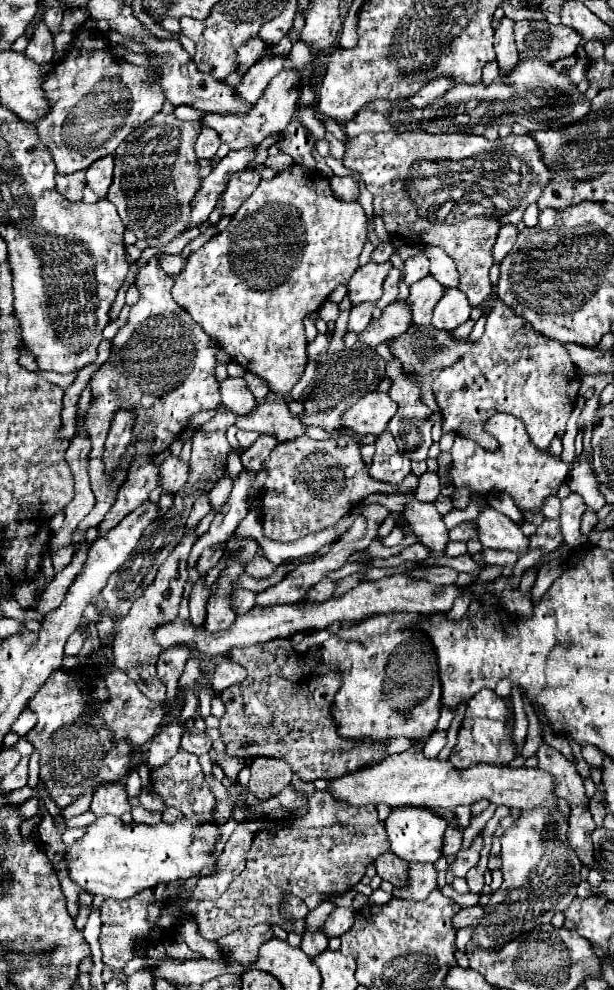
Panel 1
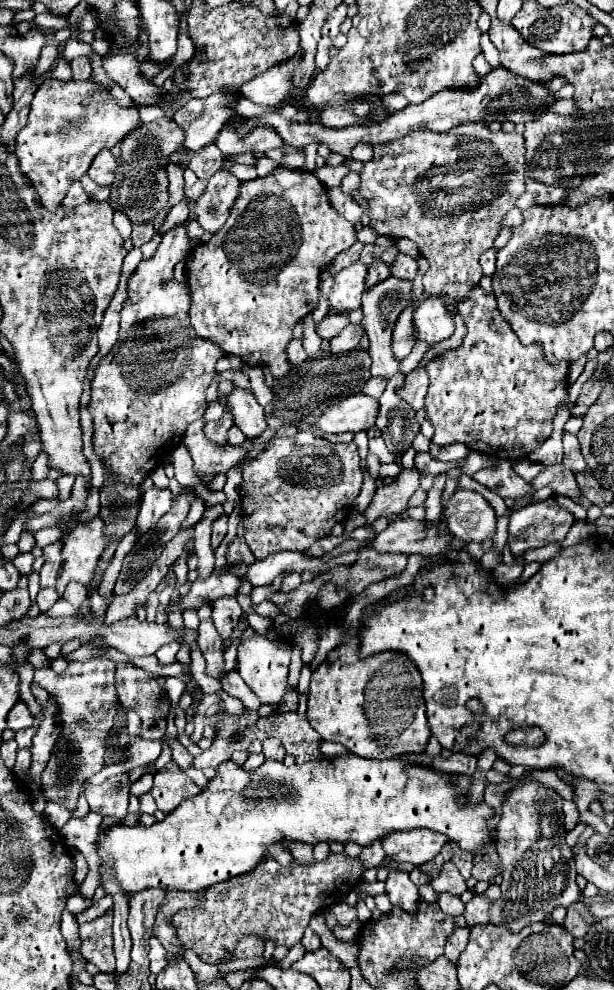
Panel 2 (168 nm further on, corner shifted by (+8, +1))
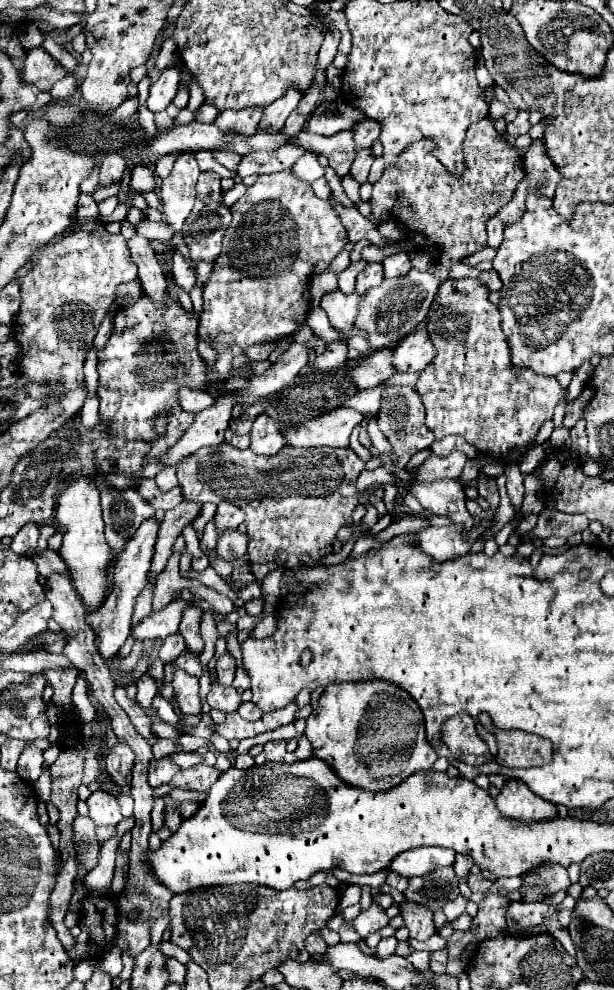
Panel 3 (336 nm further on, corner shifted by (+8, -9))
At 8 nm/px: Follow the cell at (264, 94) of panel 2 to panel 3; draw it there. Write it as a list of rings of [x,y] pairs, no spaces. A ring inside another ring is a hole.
[[[249,107],[249,109],[241,109],[241,111],[225,109],[217,115],[215,125],[225,133],[253,135],[253,131],[257,129],[257,125],[261,121],[261,113],[263,113],[261,107]]]

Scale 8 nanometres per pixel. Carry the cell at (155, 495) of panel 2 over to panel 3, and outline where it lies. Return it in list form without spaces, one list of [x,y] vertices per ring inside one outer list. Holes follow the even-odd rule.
[[[147,519],[147,521],[141,523],[141,527],[135,531],[135,535],[123,547],[123,551],[115,557],[115,573],[113,573],[115,583],[113,583],[111,593],[105,599],[105,605],[95,615],[91,615],[87,619],[87,623],[91,625],[91,629],[97,635],[97,639],[95,639],[97,651],[105,661],[111,659],[119,651],[119,647],[125,643],[125,639],[129,637],[135,599],[143,591],[143,587],[147,585],[147,573],[149,573],[149,567],[151,567],[151,557],[153,557],[153,545],[157,541],[157,531],[159,531],[159,523],[155,519]]]

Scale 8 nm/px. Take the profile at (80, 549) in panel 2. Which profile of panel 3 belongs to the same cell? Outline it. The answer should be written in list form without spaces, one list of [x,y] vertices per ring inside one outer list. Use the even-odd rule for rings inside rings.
[[[47,551],[45,555],[37,557],[35,563],[37,563],[37,569],[39,569],[39,573],[41,573],[43,577],[47,577],[47,575],[51,575],[51,573],[55,573],[55,571],[57,571],[57,573],[67,573],[65,561],[61,559],[61,555],[59,555],[57,551]]]

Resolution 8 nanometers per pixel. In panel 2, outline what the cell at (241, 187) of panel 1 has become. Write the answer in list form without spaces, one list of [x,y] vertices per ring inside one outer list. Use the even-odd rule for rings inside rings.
[[[227,169],[217,171],[209,179],[203,195],[195,201],[191,209],[193,217],[199,219],[205,231],[215,233],[225,223],[229,207],[233,206],[239,191],[241,191],[241,181],[233,173],[229,173]]]

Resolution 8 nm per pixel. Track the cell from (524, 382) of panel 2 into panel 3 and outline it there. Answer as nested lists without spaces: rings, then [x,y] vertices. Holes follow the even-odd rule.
[[[457,279],[441,283],[439,293],[435,295],[435,301],[431,303],[429,315],[425,319],[425,331],[437,347],[437,355],[431,361],[431,369],[419,373],[415,389],[423,399],[427,411],[425,423],[435,433],[435,439],[443,439],[447,435],[463,435],[479,451],[499,461],[503,461],[509,451],[533,443],[539,433],[539,427],[553,417],[553,409],[565,389],[555,377],[533,375],[533,371],[515,369],[509,363],[511,353],[507,339],[501,331],[501,315],[497,305],[489,301],[489,289],[485,287],[485,283],[481,283],[479,279]],[[449,323],[459,323],[459,327],[469,329],[451,331],[447,329]]]

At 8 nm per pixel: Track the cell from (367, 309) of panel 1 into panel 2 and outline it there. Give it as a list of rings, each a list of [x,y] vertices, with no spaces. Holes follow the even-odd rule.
[[[331,313],[319,323],[317,335],[323,339],[333,339],[341,333],[341,329],[345,329],[345,325],[349,325],[349,317],[345,313]]]

